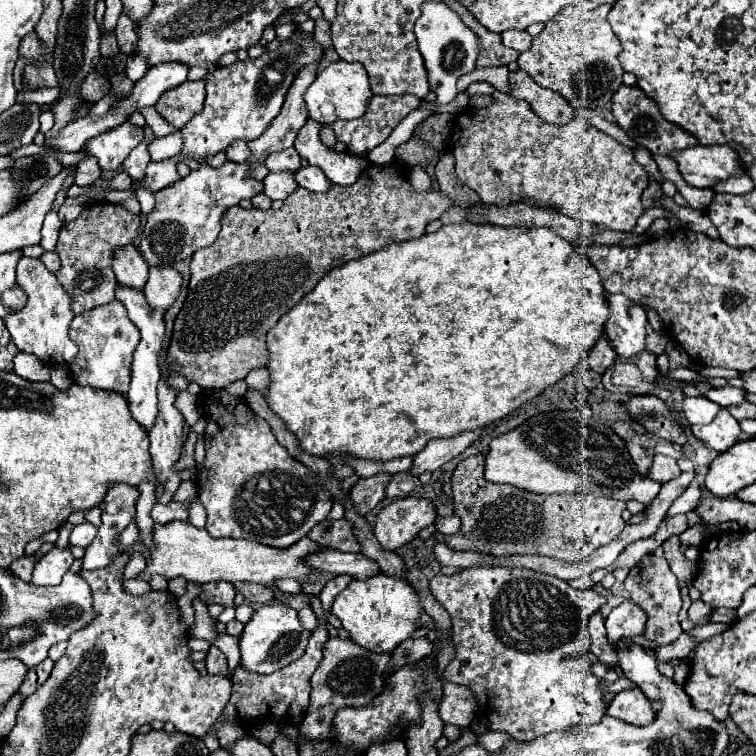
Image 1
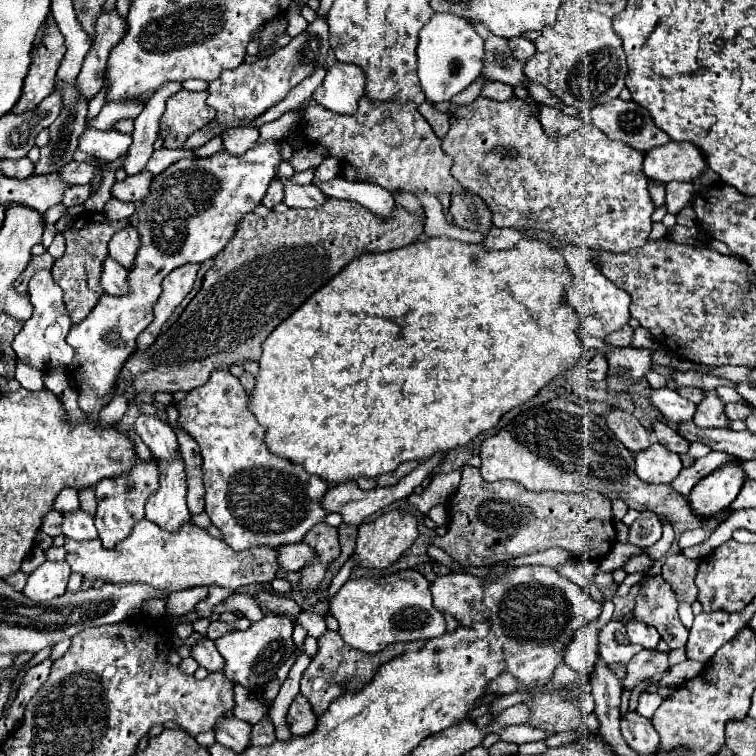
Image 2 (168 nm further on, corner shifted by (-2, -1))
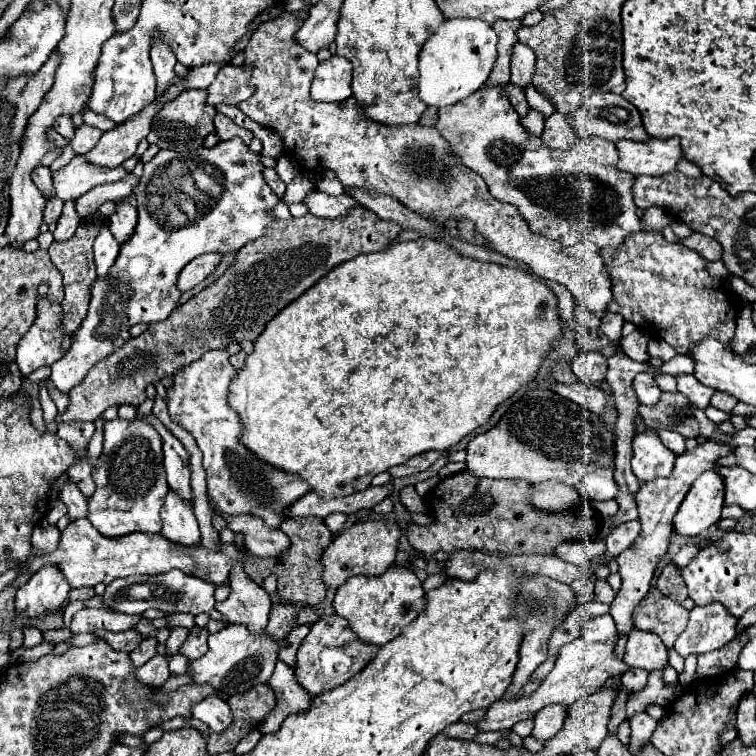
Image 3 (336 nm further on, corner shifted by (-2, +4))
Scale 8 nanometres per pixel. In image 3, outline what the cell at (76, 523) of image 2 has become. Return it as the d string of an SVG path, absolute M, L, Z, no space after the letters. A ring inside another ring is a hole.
M66 481L62 491L60 491L60 499L66 503L68 507L68 515L72 519L82 519L88 515L88 505L86 505L86 497L80 493L80 489L76 487L74 481Z

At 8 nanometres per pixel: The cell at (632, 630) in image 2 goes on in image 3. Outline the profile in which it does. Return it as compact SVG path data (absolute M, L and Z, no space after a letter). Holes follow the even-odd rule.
M634 629L628 637L622 661L628 667L638 667L646 673L664 671L664 667L668 665L668 651L656 633Z

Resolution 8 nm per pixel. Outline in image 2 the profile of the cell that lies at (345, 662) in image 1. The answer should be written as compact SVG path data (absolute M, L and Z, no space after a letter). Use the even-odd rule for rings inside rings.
M326 632L318 638L318 644L320 644L320 650L318 654L312 658L310 666L304 670L302 674L302 682L300 682L300 692L306 696L306 700L312 704L312 710L316 714L316 718L322 718L328 710L328 706L342 694L348 694L348 692L360 692L376 674L376 670L390 662L392 658L396 656L402 656L404 652L414 652L414 650L420 650L424 646L424 640L414 640L414 642L396 642L388 648L384 648L382 652L376 652L376 654L364 654L356 648L350 648L342 636L338 632Z

